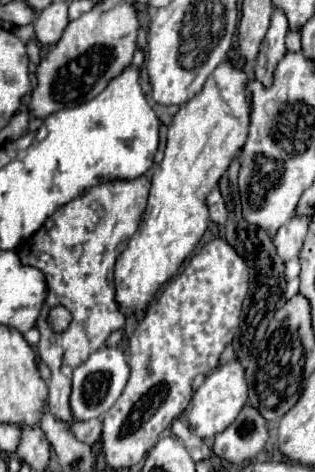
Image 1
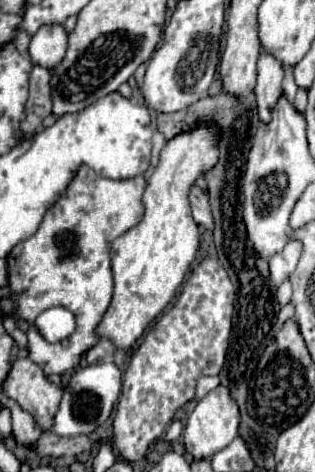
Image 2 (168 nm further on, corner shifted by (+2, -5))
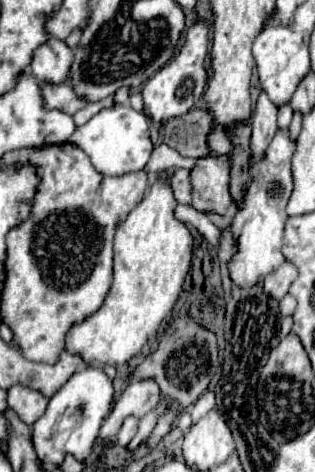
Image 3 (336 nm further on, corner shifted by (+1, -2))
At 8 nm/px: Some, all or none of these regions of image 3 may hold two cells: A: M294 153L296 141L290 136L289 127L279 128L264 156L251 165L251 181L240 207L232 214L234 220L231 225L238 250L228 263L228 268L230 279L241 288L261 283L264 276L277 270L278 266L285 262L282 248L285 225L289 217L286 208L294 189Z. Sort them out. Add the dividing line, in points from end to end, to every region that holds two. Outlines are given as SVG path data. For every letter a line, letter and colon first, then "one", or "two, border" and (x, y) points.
A: one

